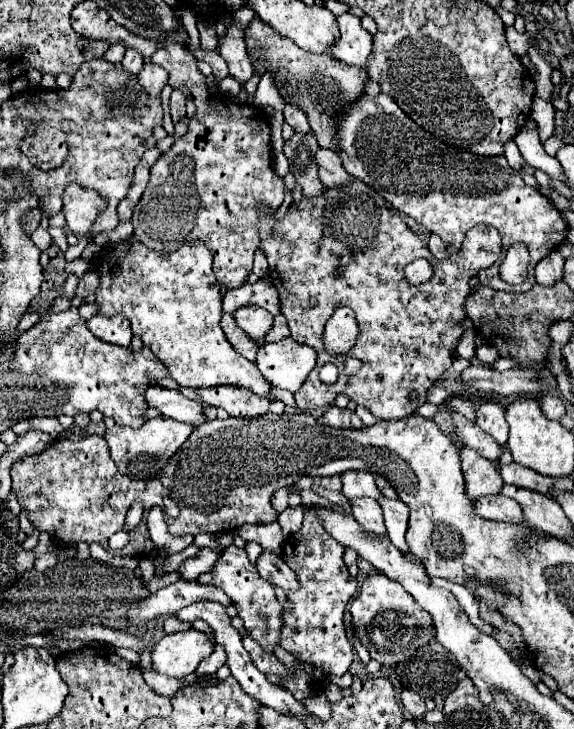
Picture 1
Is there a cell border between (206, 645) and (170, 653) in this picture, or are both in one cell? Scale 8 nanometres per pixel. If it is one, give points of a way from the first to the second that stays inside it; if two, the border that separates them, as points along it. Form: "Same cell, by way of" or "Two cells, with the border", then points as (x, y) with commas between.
Same cell, by way of (195, 649)

